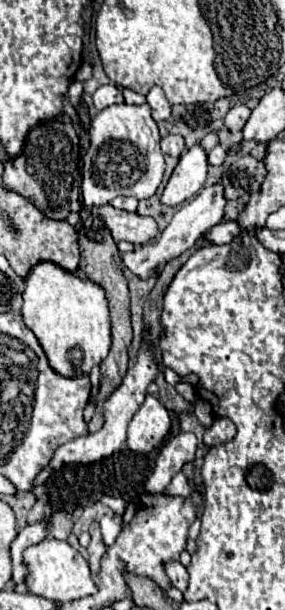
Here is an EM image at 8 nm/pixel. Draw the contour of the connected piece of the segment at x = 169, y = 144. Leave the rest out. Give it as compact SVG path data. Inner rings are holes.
M168 135L162 139L162 153L170 157L180 157L184 153L184 139L182 135Z

